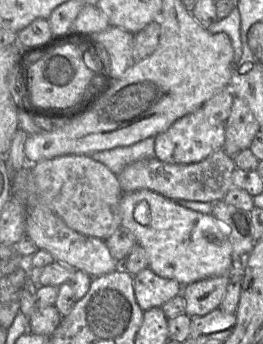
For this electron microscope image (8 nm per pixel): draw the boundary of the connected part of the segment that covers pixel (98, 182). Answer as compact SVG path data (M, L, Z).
M63 155L29 165L43 202L74 231L105 240L121 226L120 200L123 191L117 176L104 164L89 155Z

